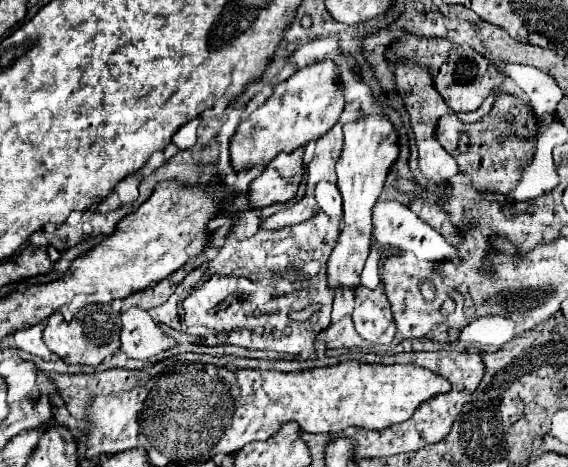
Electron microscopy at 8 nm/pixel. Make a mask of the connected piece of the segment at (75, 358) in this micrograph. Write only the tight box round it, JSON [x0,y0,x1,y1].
[44,304,120,366]

